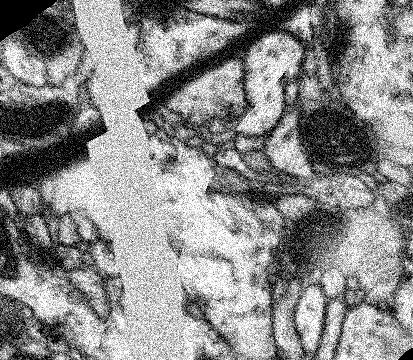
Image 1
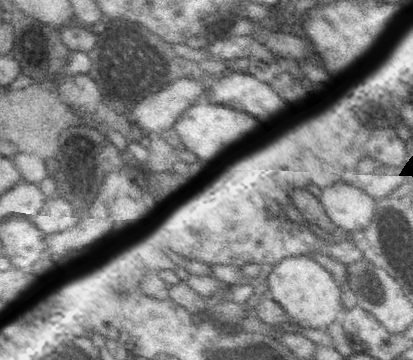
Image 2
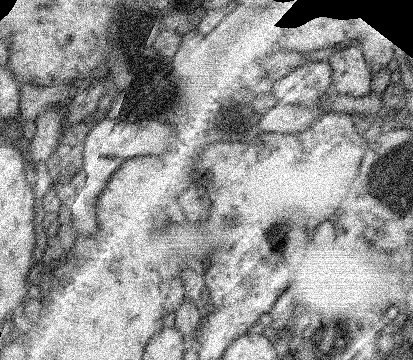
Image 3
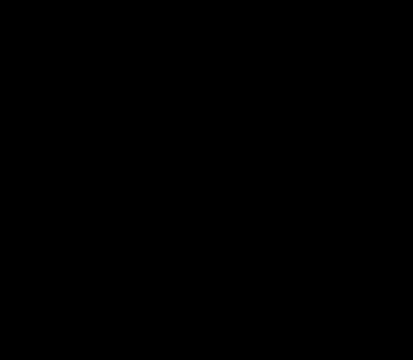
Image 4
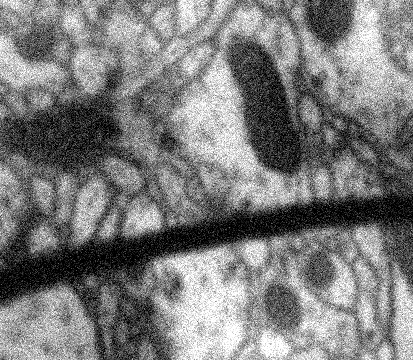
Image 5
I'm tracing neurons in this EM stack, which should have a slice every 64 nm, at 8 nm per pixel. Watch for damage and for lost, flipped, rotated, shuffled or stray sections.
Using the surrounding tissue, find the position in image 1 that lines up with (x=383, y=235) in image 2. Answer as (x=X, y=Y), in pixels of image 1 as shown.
(x=60, y=126)

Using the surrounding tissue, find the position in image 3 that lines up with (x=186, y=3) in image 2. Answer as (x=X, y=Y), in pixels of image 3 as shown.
(x=68, y=54)

